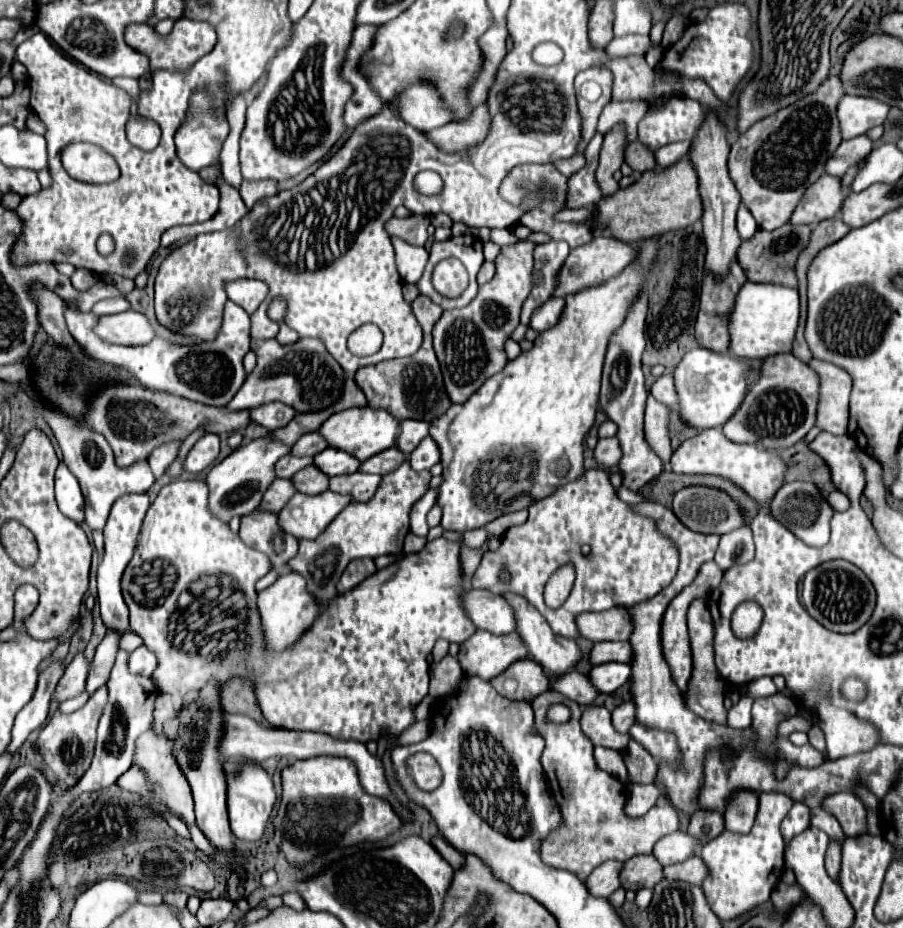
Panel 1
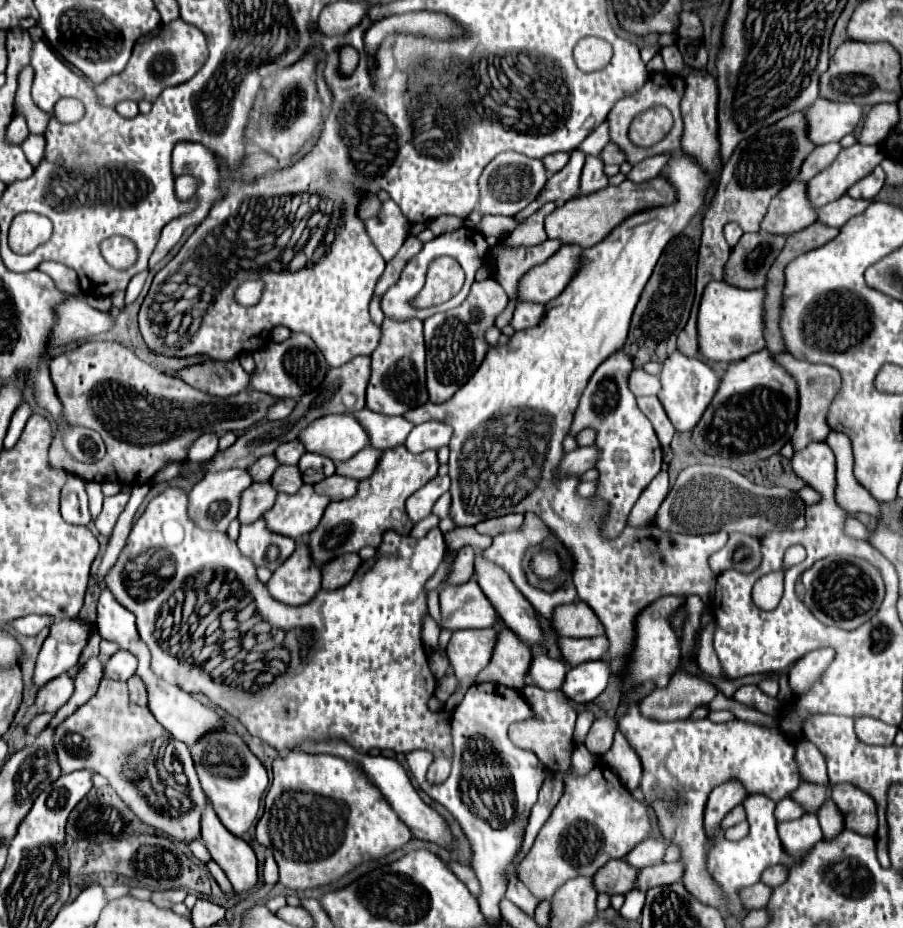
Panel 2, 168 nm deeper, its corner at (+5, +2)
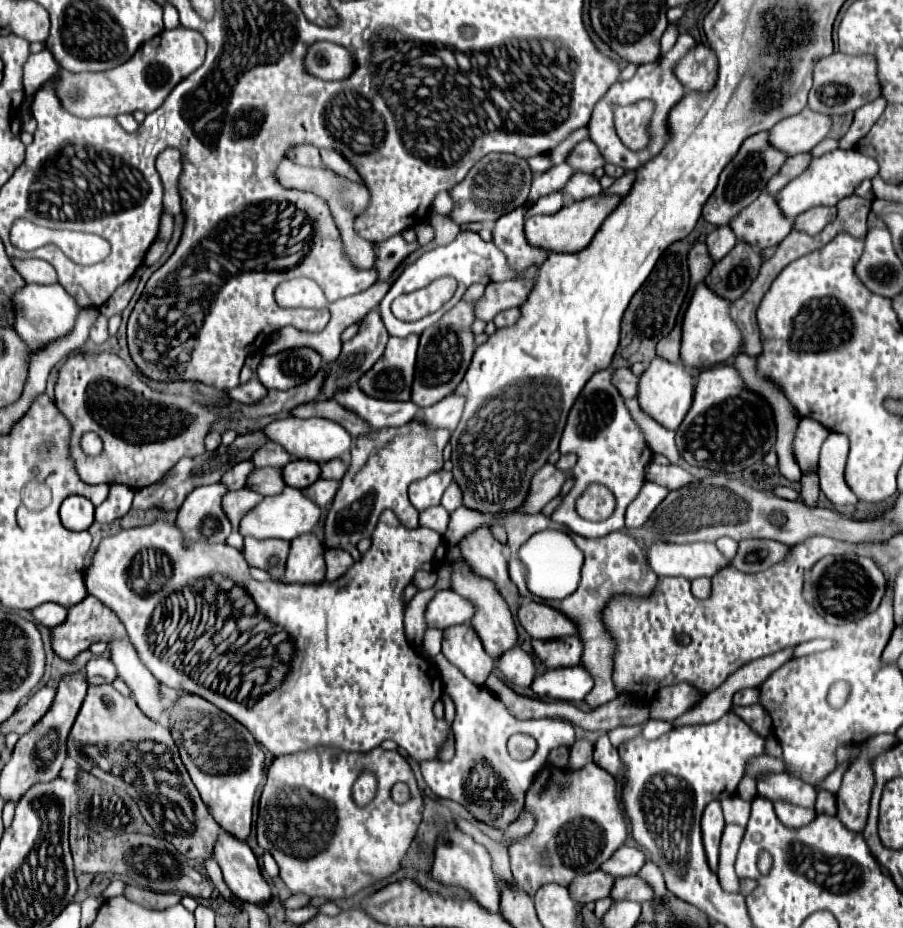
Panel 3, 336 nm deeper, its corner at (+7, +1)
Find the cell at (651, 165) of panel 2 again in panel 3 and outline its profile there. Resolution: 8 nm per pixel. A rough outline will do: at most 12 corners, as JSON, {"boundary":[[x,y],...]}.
{"boundary":[[633,172],[617,178],[603,194],[625,196],[635,180]]}

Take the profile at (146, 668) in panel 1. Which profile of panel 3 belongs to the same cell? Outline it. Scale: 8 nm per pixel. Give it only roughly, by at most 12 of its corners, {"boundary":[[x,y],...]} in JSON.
{"boundary":[[97,656],[85,664],[91,686],[111,684],[117,668],[109,658]]}

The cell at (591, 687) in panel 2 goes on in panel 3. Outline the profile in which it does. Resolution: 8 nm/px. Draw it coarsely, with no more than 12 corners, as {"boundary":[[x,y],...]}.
{"boundary":[[583,666],[547,670],[533,680],[539,698],[577,702],[593,688]]}

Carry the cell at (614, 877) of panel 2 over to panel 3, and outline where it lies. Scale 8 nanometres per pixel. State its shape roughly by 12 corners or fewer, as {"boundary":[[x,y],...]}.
{"boundary":[[597,870],[569,884],[577,904],[607,898],[613,880]]}

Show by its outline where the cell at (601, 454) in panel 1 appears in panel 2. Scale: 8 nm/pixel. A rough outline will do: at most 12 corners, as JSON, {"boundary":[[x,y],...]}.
{"boundary":[[579,447],[563,457],[563,471],[581,475],[599,461],[599,447]]}

